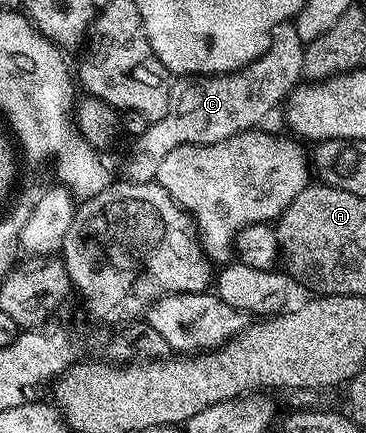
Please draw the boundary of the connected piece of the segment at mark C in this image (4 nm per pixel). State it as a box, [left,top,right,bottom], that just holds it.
[126,21,304,183]

